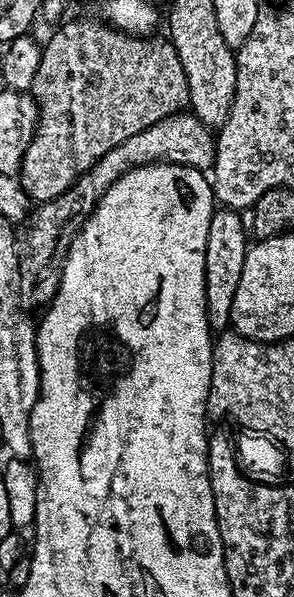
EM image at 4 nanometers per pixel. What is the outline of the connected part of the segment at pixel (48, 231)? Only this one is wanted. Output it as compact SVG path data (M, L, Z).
M181 110L172 116L162 118L162 122L154 122L154 126L140 131L139 134L134 134L134 138L126 138L126 142L114 146L114 150L106 150L106 154L102 154L102 158L98 158L98 162L94 162L94 166L90 166L87 172L81 174L74 181L70 190L58 194L58 198L43 201L37 207L40 209L33 214L24 236L22 232L22 239L18 244L21 305L25 309L40 307L43 309L52 303L52 299L56 297L56 292L60 288L60 275L64 269L64 258L68 254L68 247L74 242L85 219L91 216L93 210L96 209L96 204L102 198L102 194L106 194L106 190L110 190L110 186L114 186L114 182L118 182L118 178L122 178L122 174L126 174L131 168L140 168L144 164L163 164L165 162L208 170L211 169L214 161L216 161L216 136L213 129L207 128L198 117L193 116L188 110Z

